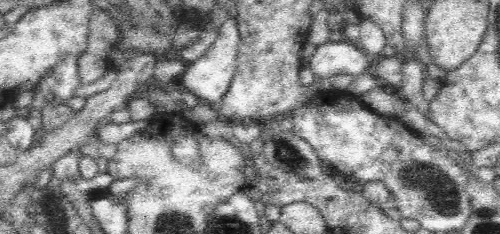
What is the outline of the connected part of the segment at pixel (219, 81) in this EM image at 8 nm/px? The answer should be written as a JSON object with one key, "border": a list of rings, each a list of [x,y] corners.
{"border":[[[227,18],[218,28],[218,36],[206,49],[205,53],[192,63],[186,63],[186,68],[176,80],[180,88],[185,88],[199,100],[207,100],[218,104],[229,91],[230,84],[237,72],[236,56],[240,34],[235,19]]]}

